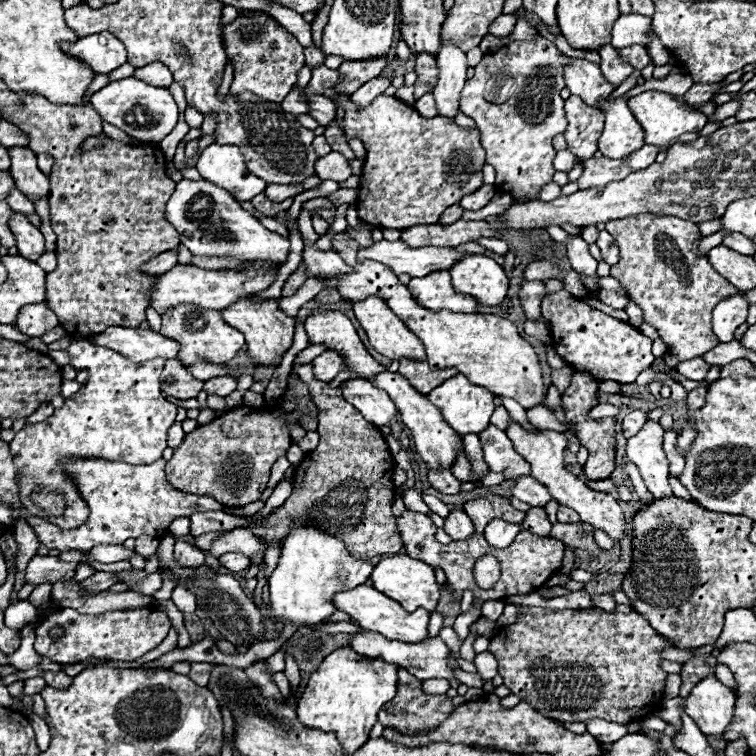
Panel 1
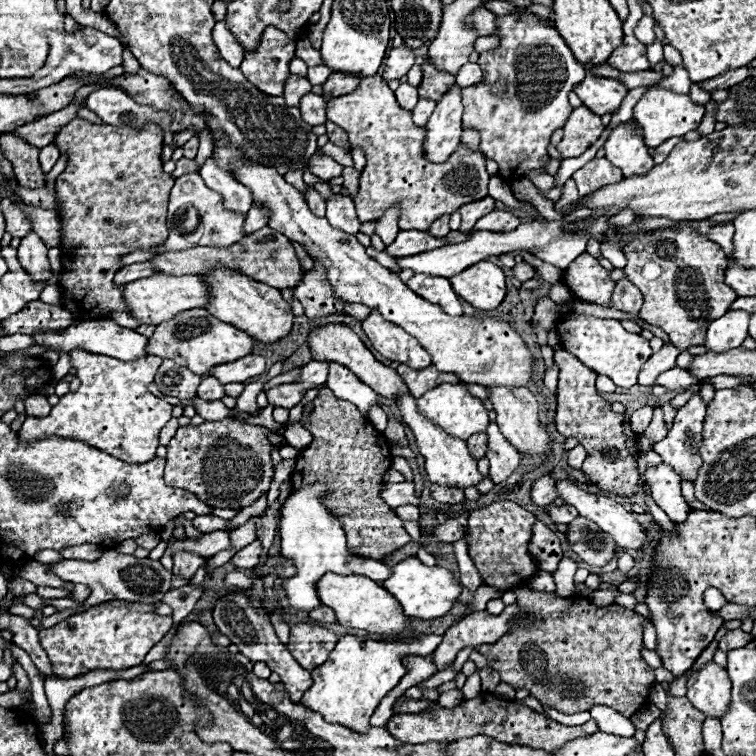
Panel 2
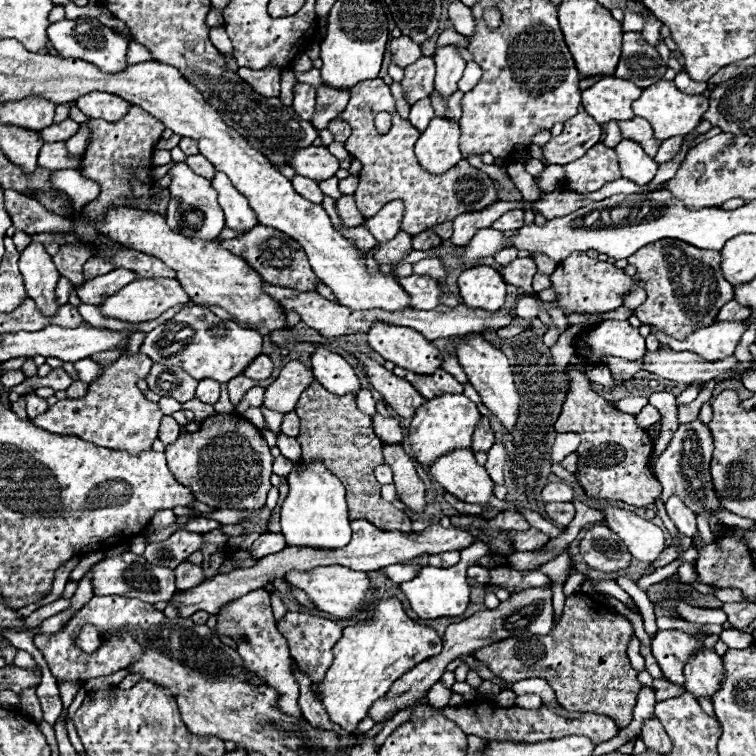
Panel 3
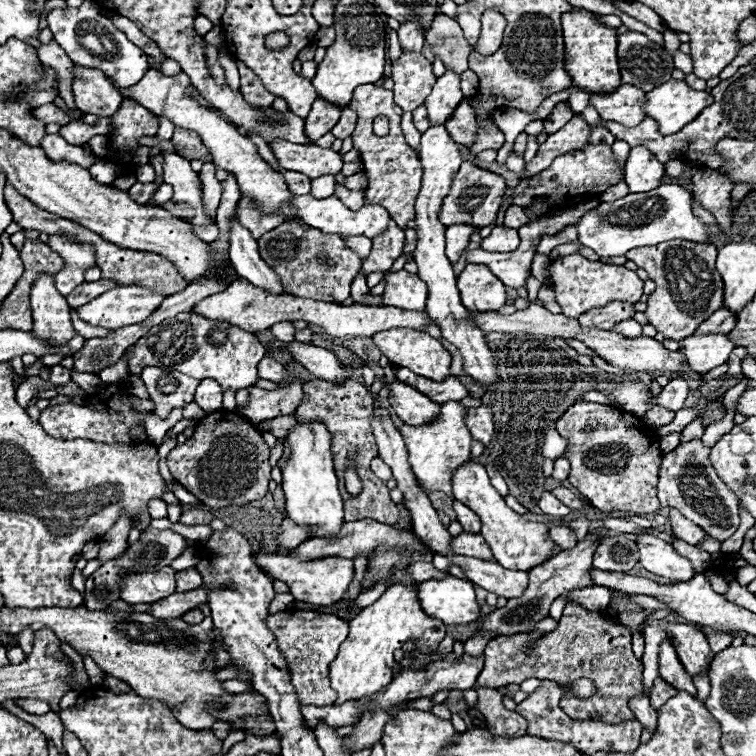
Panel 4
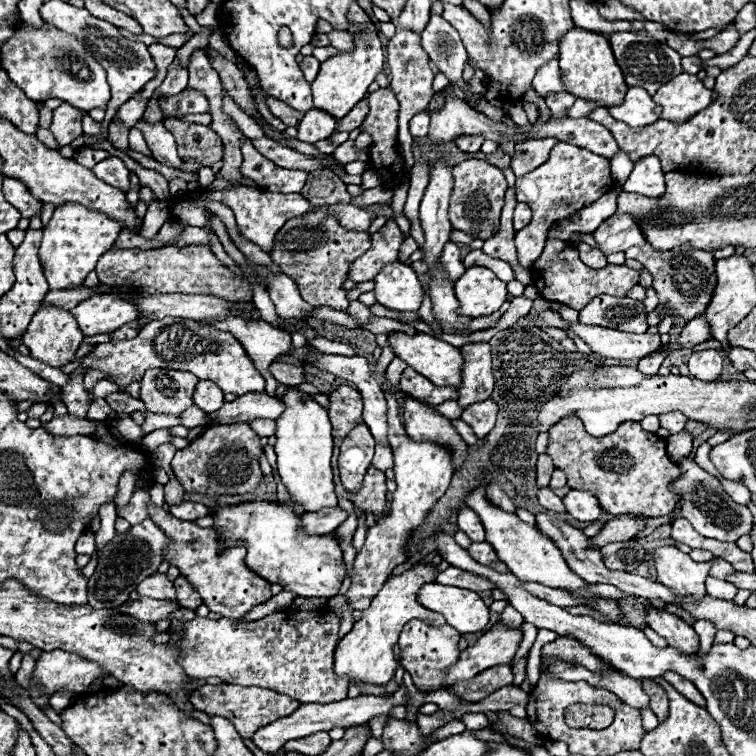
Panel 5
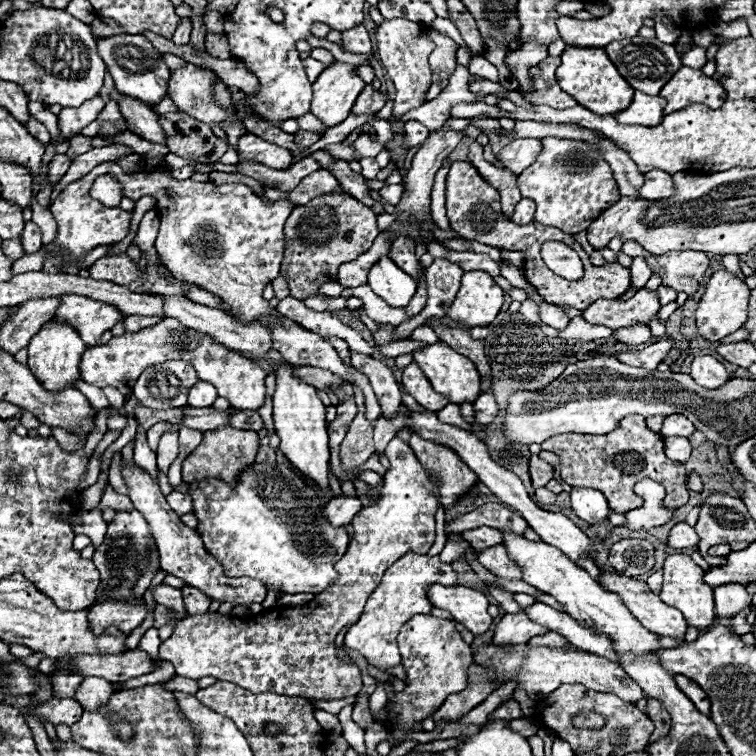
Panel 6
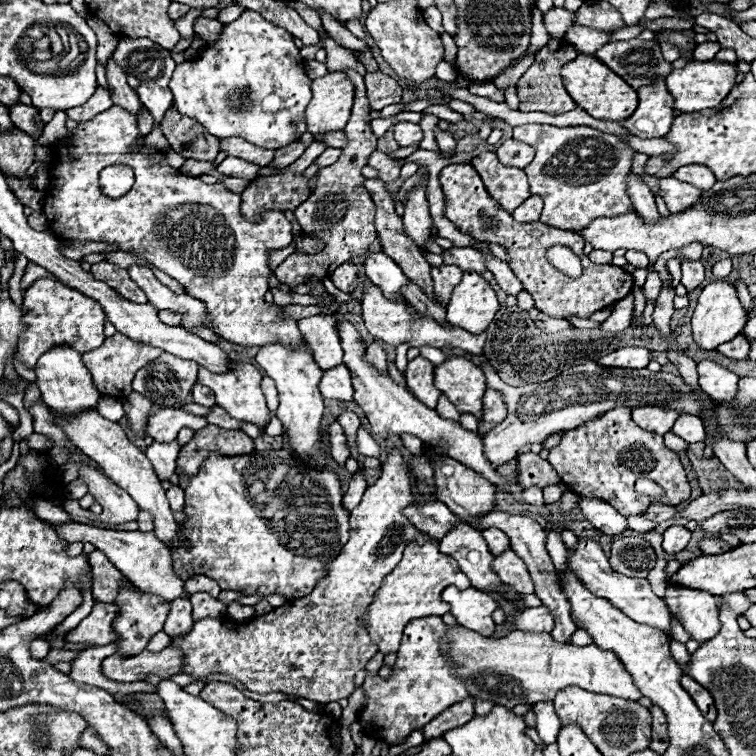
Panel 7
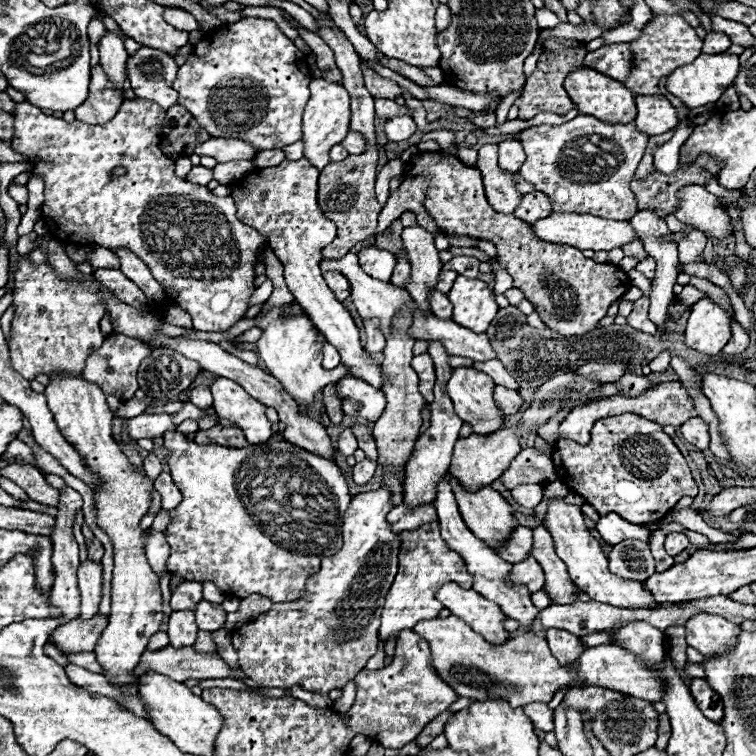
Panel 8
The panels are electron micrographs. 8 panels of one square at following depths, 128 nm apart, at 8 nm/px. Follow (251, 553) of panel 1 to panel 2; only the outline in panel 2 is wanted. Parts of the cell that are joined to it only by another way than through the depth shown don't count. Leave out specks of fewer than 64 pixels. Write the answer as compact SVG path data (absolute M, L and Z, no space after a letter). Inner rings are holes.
M210 532L208 536L202 536L198 540L176 540L174 542L174 552L178 550L186 550L186 552L196 552L204 558L210 558L222 550L228 550L232 548L232 542L230 542L230 532Z

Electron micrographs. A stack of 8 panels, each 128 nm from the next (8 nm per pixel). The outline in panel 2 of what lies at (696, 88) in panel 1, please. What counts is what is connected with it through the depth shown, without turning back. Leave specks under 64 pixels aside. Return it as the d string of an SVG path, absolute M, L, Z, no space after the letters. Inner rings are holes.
M744 66L744 68L738 68L738 70L726 72L726 74L722 74L722 76L716 76L716 78L712 78L712 80L704 80L704 82L698 84L698 86L700 86L702 90L706 90L706 92L712 92L712 90L728 90L728 88L740 84L742 80L746 80L746 78L750 76L750 72L752 72L752 68Z

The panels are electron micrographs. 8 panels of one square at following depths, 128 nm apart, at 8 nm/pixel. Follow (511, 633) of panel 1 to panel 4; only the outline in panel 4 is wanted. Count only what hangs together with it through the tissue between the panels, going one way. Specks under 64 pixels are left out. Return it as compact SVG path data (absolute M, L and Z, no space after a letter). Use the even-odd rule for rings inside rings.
M568 602L560 618L560 626L554 632L526 632L520 636L498 636L492 638L484 648L484 668L476 680L474 688L502 688L508 684L522 684L526 678L554 680L558 684L574 684L578 678L588 678L594 682L596 692L592 698L574 698L568 692L560 700L560 708L568 712L570 718L578 720L604 720L608 724L620 724L636 718L630 710L630 700L642 694L642 662L632 652L632 634L628 628L614 624L606 614L598 610L586 610L576 602Z

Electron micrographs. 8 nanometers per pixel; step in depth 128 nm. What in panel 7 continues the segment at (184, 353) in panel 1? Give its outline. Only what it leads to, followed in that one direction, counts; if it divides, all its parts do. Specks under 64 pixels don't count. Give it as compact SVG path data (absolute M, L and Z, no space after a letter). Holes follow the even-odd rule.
M116 332L114 336L106 338L100 348L84 352L82 362L90 370L92 382L96 384L100 394L114 396L114 398L126 398L132 392L130 384L132 384L136 372L140 368L144 368L144 364L150 364L152 360L156 360L156 356L160 356L160 354L162 354L160 348L152 348L150 344L140 344L136 340L128 340L128 336ZM230 362L230 370L226 374L214 374L214 372L206 370L204 366L200 366L198 382L208 386L216 394L216 406L224 408L232 418L252 422L252 424L256 424L260 428L266 424L270 410L266 408L266 400L264 400L262 388L260 388L262 374L260 374L260 370L256 366L252 366L248 362Z

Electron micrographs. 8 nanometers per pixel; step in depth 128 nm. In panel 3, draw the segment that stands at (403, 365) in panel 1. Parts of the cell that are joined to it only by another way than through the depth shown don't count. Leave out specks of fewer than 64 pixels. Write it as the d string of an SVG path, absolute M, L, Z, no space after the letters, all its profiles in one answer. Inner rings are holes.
M394 368L392 372L396 376L408 380L426 400L436 398L440 394L456 394L456 392L462 392L462 384L452 374L448 374L442 368L438 368L432 376L416 376L414 372L408 372L406 368Z

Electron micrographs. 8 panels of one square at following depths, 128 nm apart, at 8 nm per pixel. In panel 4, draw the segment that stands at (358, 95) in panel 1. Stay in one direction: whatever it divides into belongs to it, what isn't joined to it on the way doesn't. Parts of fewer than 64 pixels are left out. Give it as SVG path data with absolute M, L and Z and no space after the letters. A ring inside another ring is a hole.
M414 22L400 24L398 40L400 40L400 46L402 46L404 52L420 52L422 50L422 44L424 44L422 30Z

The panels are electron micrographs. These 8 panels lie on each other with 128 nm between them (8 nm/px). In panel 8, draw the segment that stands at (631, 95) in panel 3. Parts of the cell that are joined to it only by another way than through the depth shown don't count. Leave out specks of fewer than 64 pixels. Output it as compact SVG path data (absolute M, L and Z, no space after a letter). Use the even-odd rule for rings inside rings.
M636 96L638 116L636 116L636 128L640 132L646 132L648 136L660 136L668 130L672 130L678 124L676 108L670 104L666 96Z

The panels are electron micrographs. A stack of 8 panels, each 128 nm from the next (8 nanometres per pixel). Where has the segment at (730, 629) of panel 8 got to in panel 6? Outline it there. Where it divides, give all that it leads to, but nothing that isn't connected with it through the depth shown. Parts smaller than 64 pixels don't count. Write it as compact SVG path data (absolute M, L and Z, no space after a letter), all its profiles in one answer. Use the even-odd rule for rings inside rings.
M670 554L664 560L664 584L660 598L668 606L678 608L684 618L688 620L690 626L696 626L700 632L714 620L714 598L712 598L712 588L704 584L704 570L688 556L688 554Z

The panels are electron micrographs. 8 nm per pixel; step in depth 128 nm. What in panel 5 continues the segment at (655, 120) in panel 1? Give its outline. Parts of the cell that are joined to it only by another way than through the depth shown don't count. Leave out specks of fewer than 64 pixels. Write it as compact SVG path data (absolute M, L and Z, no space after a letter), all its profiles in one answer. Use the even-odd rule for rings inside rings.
M694 74L676 76L676 80L670 80L652 96L652 100L662 106L660 118L674 124L688 122L696 112L708 108L714 98L716 92L708 90Z

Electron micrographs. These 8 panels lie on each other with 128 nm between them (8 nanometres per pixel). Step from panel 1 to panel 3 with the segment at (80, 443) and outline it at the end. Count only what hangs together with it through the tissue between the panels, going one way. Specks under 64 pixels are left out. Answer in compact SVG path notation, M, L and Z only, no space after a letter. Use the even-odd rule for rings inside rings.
M140 352L130 356L124 354L112 364L102 366L102 374L88 384L88 394L84 398L60 400L50 406L46 414L36 416L30 422L42 430L60 436L78 436L102 448L112 448L128 454L148 452L152 450L152 442L158 438L158 426L164 418L164 412L160 410L158 402L146 400L136 382L148 376L152 364L154 362Z

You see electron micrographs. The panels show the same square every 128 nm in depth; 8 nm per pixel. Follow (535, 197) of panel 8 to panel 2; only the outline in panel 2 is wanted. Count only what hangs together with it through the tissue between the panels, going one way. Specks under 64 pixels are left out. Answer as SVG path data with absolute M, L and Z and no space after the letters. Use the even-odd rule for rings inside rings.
M490 212L488 216L482 216L472 230L484 228L490 232L508 232L508 228L516 228L516 224L520 224L520 220L512 212Z

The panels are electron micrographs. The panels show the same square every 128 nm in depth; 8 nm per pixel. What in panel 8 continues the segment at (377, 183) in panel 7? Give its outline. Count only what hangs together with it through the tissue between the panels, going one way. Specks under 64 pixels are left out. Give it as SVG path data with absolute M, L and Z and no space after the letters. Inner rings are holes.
M394 220L378 238L376 238L376 246L382 248L382 250L388 250L396 256L406 256L406 248L402 246L402 222L400 220ZM434 288L430 292L430 308L432 308L432 314L436 314L436 316L440 316L444 320L452 320L452 304L450 304L450 300L442 292L438 292Z

